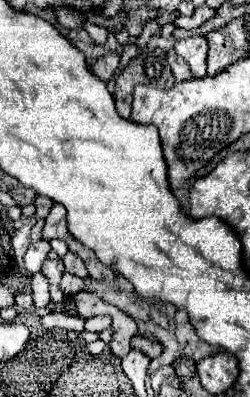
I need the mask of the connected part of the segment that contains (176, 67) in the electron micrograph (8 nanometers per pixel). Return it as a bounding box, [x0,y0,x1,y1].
[167,51,191,83]

